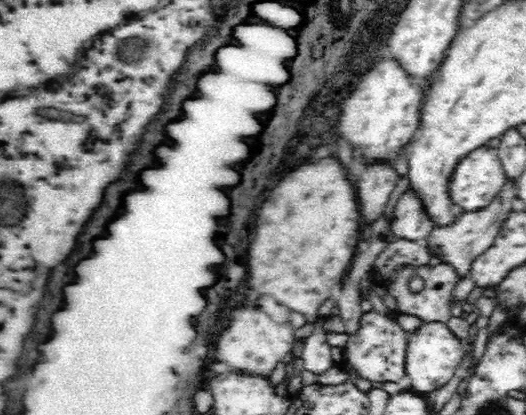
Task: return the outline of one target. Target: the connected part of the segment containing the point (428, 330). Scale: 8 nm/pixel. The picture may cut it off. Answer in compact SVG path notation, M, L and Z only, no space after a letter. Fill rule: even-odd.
M438 321L423 323L417 331L409 334L405 358L406 375L412 381L409 391L428 396L432 393L431 391L447 385L453 379L461 361L463 361L463 357L466 355L466 350L461 342L445 323L439 323Z

